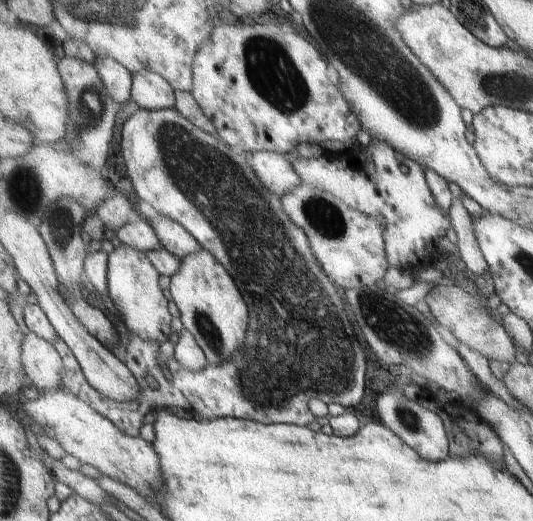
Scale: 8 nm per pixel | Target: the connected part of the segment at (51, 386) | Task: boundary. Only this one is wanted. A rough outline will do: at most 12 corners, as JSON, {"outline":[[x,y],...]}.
{"outline":[[26,330],[23,364],[30,383],[64,384],[63,359],[46,338]]}

